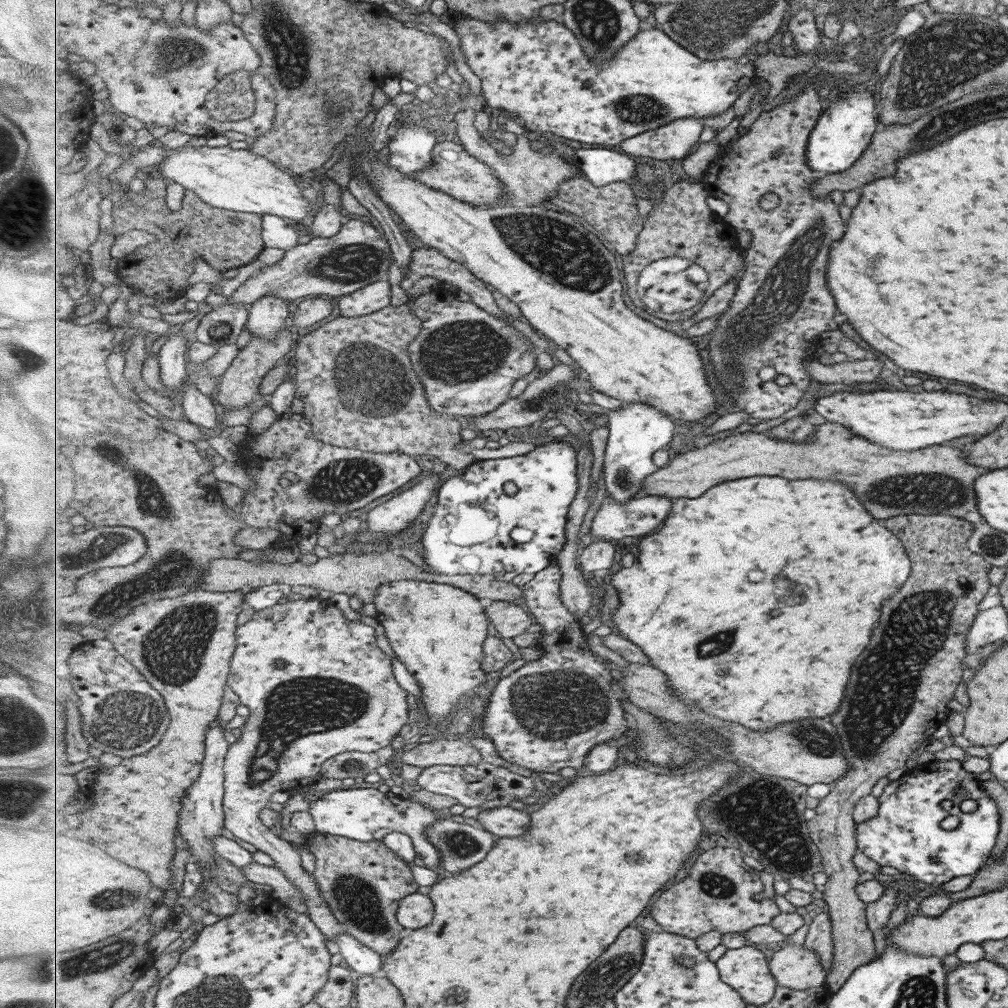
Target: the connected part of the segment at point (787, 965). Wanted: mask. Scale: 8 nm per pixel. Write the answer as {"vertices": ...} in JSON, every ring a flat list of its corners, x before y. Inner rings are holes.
{"vertices":[[805,942,783,945,770,960,773,975,778,985,791,989,805,990,823,984,825,971,817,953]]}

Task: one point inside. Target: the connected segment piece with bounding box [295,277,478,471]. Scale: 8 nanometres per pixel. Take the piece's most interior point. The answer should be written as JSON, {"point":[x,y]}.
{"point":[360,390]}

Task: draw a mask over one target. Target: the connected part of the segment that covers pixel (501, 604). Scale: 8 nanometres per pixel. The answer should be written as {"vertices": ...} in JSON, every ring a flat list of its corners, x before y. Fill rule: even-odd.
{"vertices":[[493,601,486,610,488,619,500,634,500,637,509,641,519,634,526,632,533,625,530,611,523,603,511,601]]}

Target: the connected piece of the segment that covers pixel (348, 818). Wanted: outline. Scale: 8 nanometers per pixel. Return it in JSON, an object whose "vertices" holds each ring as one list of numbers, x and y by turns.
{"vertices":[[375,786,373,788,344,789,325,792,317,799,310,799,311,814,316,820,316,831,330,835,344,836,361,842,384,840,392,832,402,832,411,835,417,856,423,860,426,867,439,869,441,851,427,837,427,831,439,820,436,811,415,800,401,800,389,793,383,794]]}

